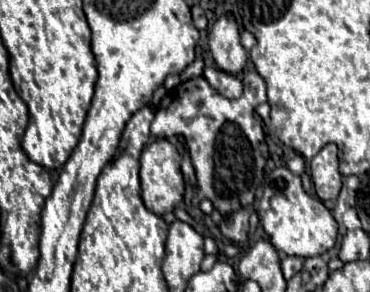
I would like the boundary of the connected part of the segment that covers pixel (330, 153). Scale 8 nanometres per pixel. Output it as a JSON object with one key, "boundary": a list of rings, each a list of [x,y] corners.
{"boundary":[[[327,144],[321,148],[321,152],[311,160],[311,178],[315,184],[317,196],[325,200],[337,200],[343,176],[339,174],[339,164],[337,164],[337,146]]]}

